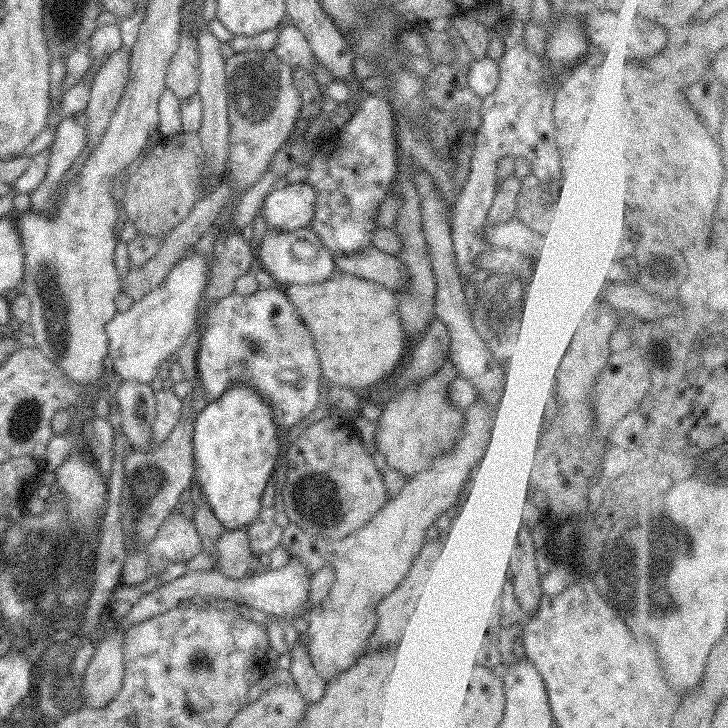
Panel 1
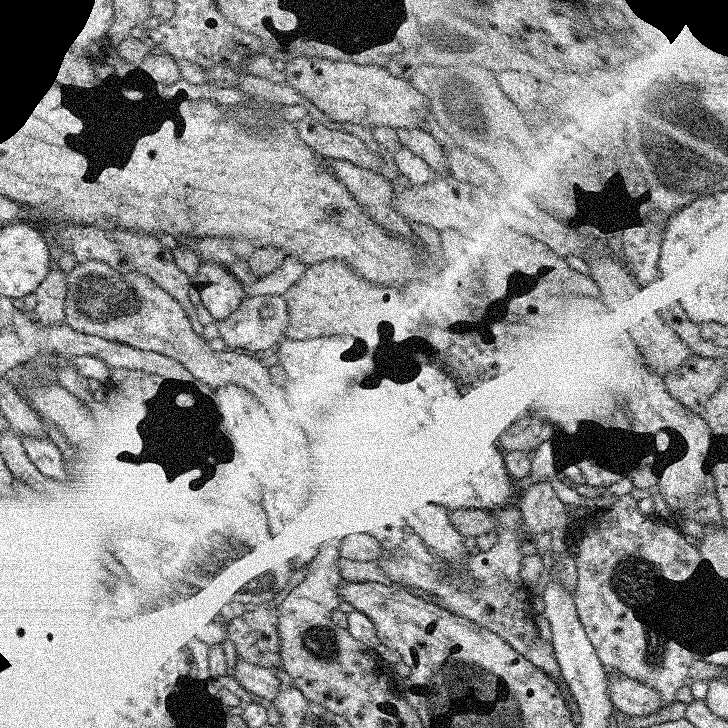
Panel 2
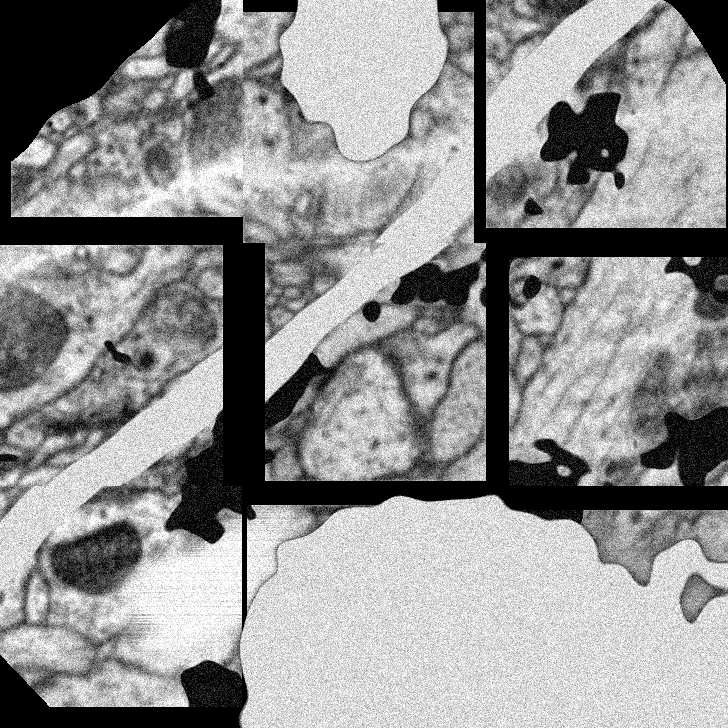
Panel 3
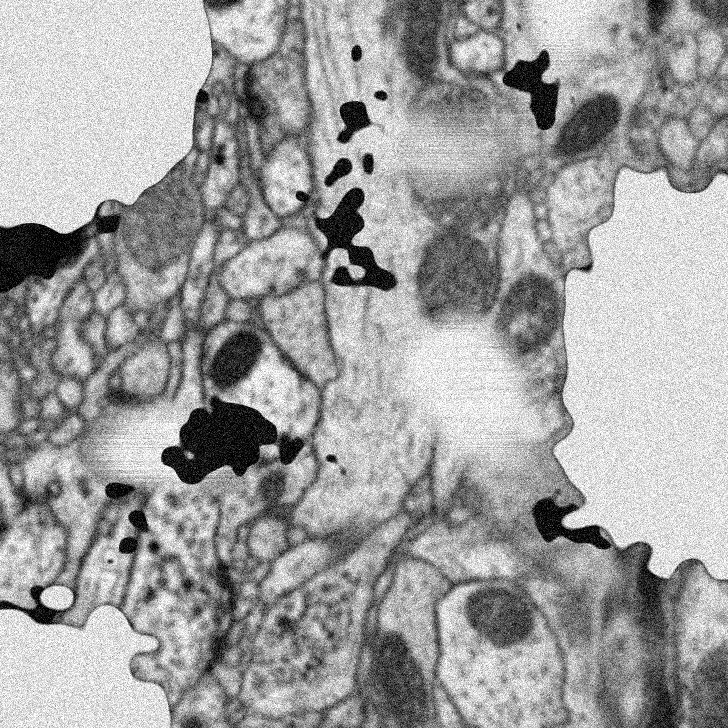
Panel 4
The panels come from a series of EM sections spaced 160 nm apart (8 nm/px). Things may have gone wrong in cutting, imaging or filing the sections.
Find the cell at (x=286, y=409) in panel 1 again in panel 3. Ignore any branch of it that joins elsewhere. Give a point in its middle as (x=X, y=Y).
(x=423, y=361)

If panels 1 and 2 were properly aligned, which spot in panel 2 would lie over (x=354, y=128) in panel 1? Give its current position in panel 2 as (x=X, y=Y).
(x=173, y=212)

